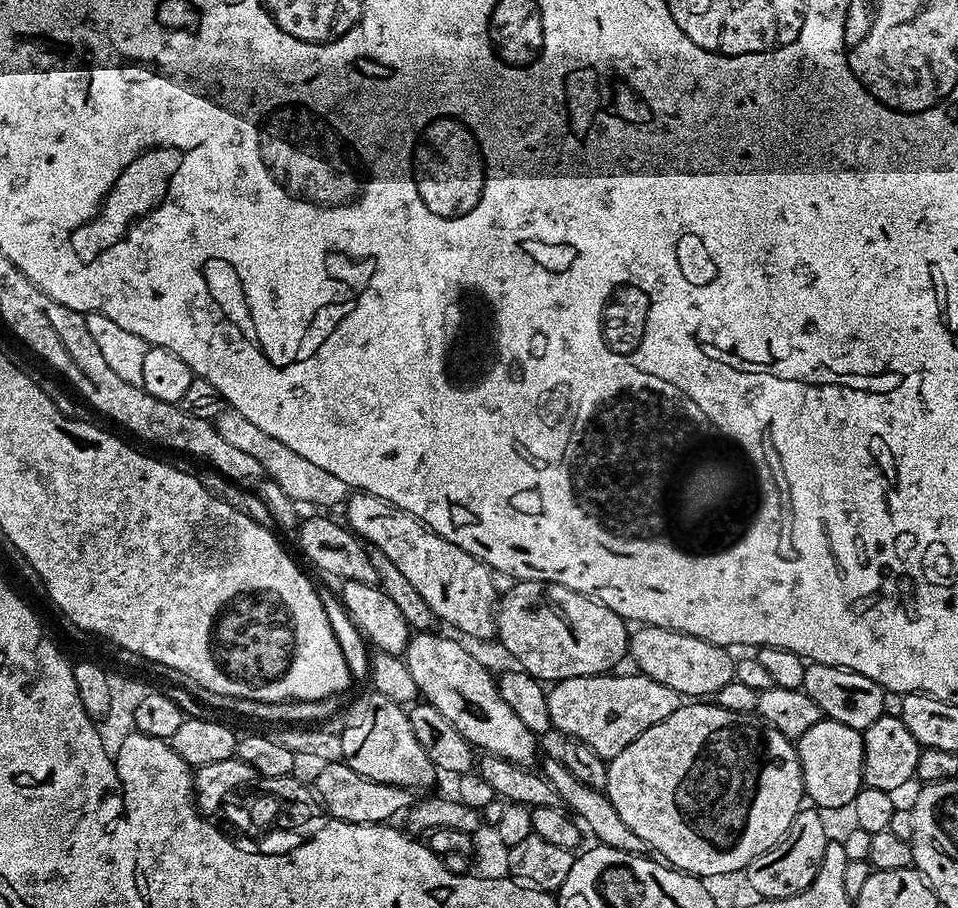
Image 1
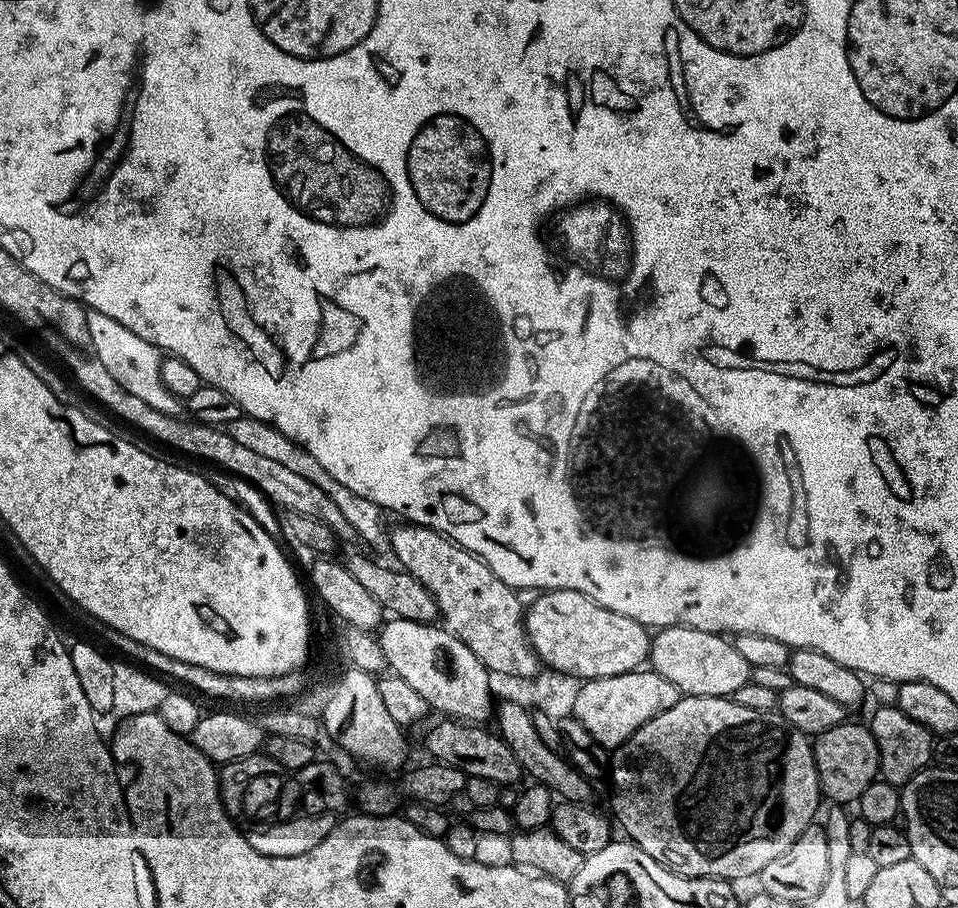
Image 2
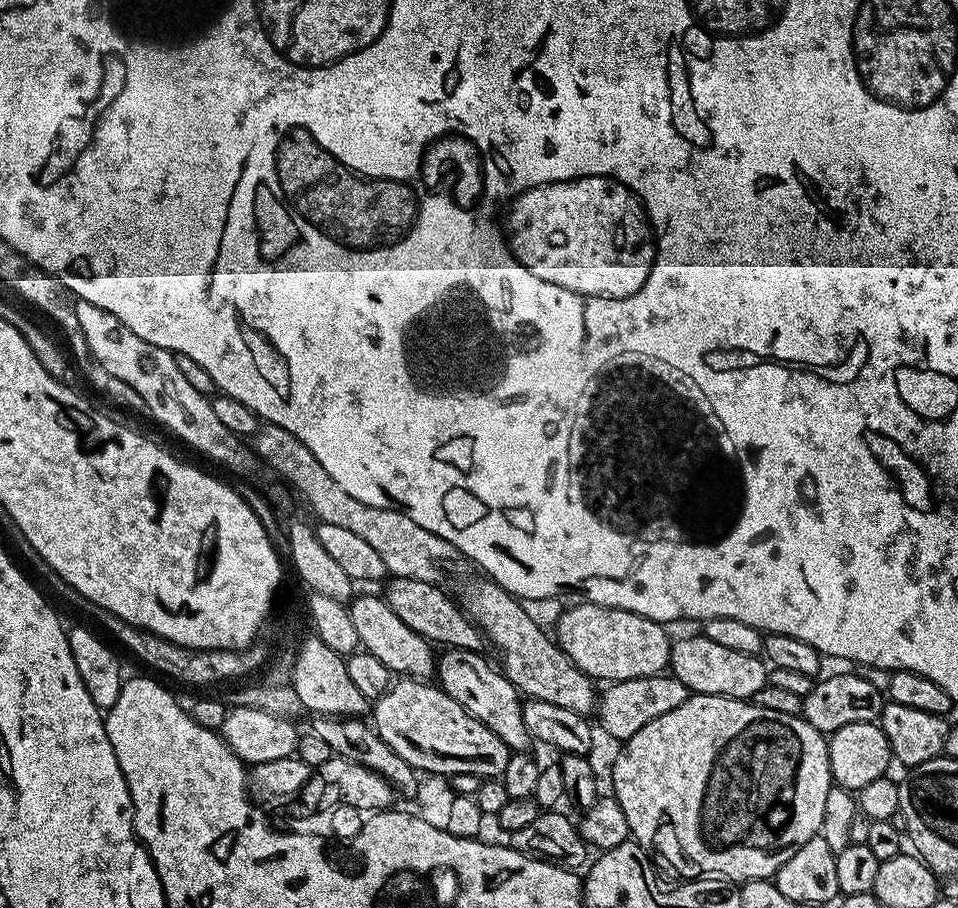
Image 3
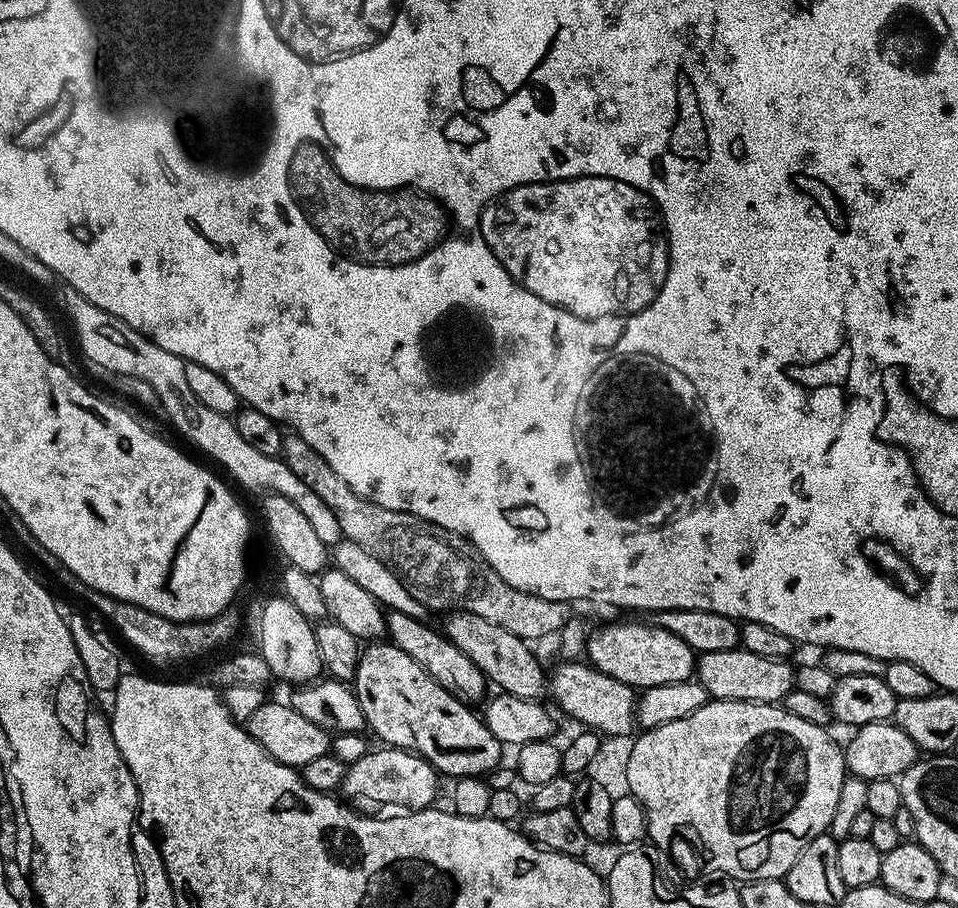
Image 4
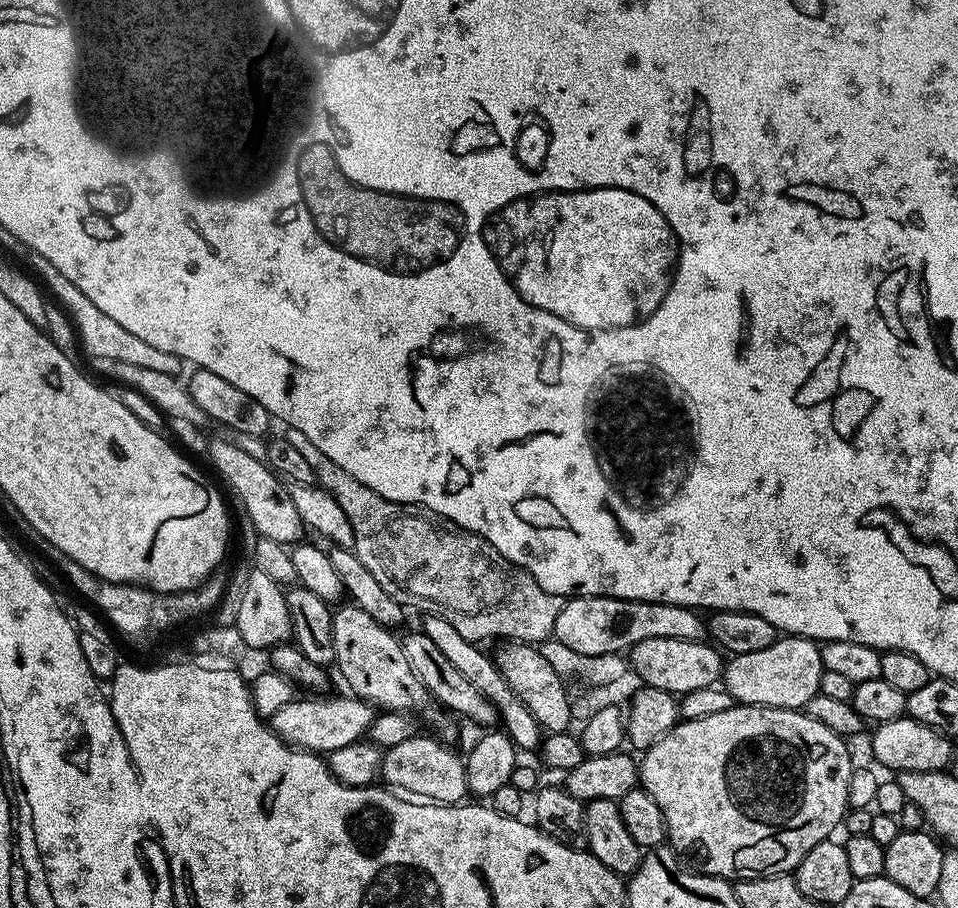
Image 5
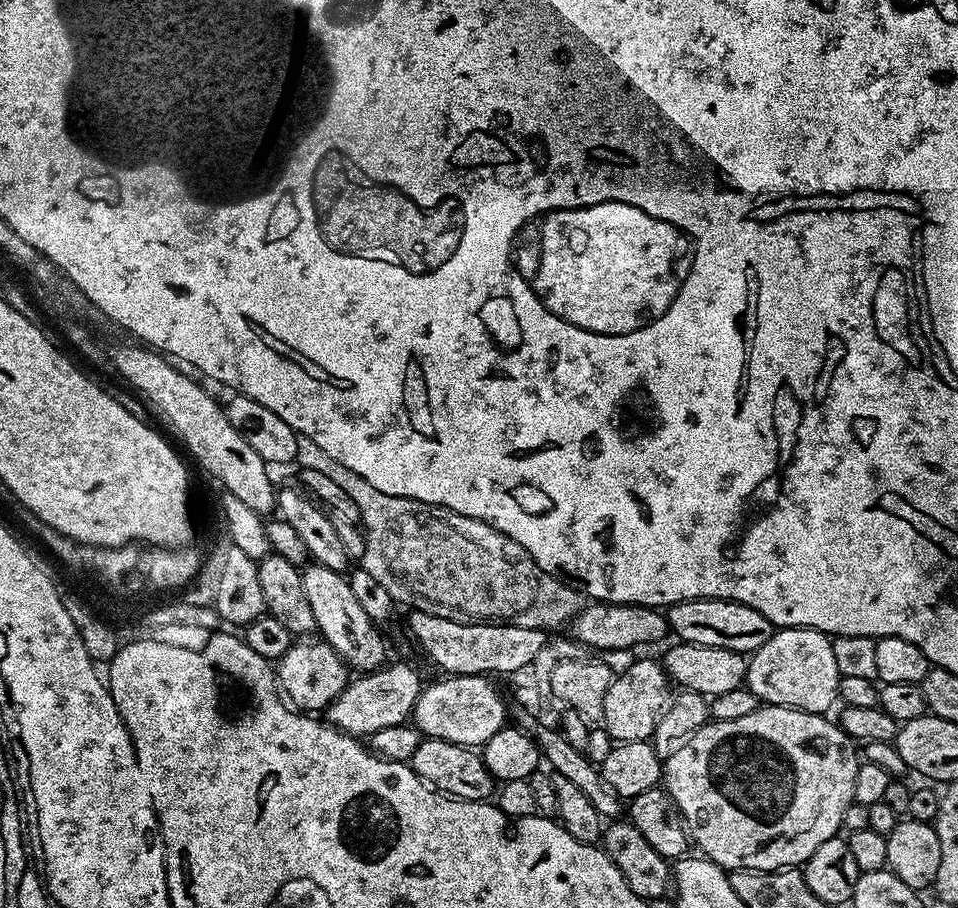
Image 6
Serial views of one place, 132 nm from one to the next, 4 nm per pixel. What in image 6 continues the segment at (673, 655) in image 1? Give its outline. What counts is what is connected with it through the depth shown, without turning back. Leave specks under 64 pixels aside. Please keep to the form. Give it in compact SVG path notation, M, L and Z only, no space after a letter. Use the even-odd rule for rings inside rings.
M782 628L773 631L766 646L748 656L746 687L765 705L824 714L832 703L837 703L840 677L832 640L825 633L816 628Z

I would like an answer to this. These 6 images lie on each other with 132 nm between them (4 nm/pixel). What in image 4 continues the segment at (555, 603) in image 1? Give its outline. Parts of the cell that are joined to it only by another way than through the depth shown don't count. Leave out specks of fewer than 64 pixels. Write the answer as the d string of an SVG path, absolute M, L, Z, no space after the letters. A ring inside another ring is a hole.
M655 623L608 624L597 632L595 629L587 641L587 663L637 690L693 679L697 659L697 653L678 634L670 634L670 630L662 630Z

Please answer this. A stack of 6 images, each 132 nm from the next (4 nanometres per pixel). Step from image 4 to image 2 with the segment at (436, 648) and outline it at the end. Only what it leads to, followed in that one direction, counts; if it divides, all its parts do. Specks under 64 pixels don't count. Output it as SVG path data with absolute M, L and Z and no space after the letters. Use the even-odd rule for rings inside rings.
M503 701L494 712L494 728L500 739L506 742L506 746L510 746L510 754L514 754L525 777L532 776L528 778L535 783L545 784L560 800L588 802L593 799L593 785L590 781L561 753L550 750L543 744L542 738L538 738L538 730L534 730L534 715L529 709L516 702Z

